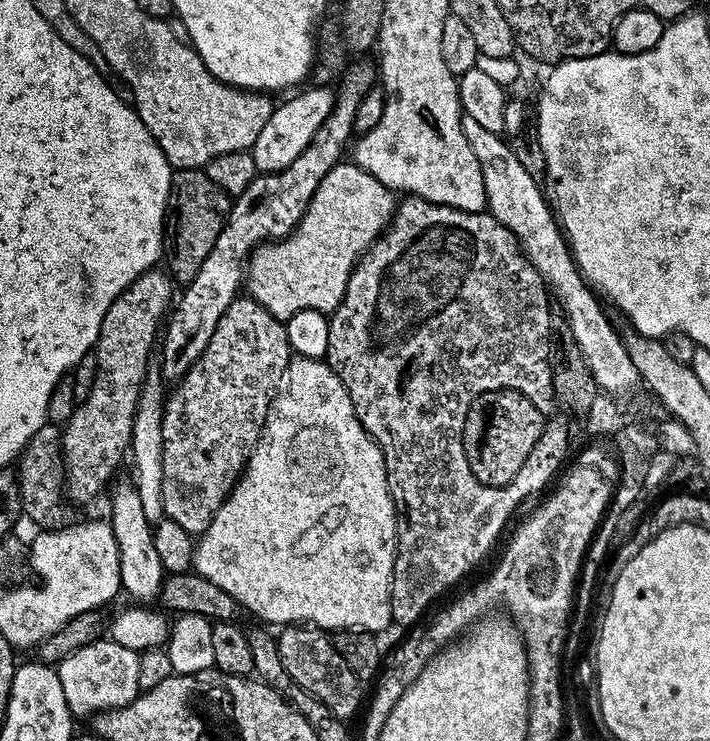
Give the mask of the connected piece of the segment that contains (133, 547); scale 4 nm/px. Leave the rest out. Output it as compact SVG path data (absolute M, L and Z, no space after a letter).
M125 482L125 484L120 484L116 488L116 493L112 496L112 516L110 515L110 523L112 525L112 529L114 530L114 538L116 539L116 548L120 552L118 554L118 566L120 567L120 587L123 589L125 593L129 592L130 595L133 596L133 601L136 602L146 602L142 600L152 600L155 601L157 597L160 595L160 588L163 585L164 579L166 577L166 573L164 571L164 567L162 566L162 558L158 558L158 550L154 550L154 538L152 537L153 523L148 522L146 520L145 511L142 510L141 499L138 498L138 494L136 493L136 489L133 487L131 483Z

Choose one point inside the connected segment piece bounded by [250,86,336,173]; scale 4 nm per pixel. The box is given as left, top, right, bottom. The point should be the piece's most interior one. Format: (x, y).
(291, 125)

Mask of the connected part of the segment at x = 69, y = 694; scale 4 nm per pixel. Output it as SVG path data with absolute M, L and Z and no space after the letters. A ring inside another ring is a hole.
M101 638L82 646L82 650L74 650L74 654L55 665L55 669L58 682L62 682L62 694L66 694L66 702L73 717L92 718L126 706L140 695L142 689L138 682L139 665L139 651L126 649L109 638Z

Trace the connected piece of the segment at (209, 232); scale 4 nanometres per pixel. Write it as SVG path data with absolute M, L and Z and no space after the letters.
M177 168L172 174L168 195L168 211L164 225L163 255L168 256L166 272L177 285L183 286L198 278L202 262L214 250L218 234L224 229L224 217L232 209L233 197L222 191L204 172L203 168Z

